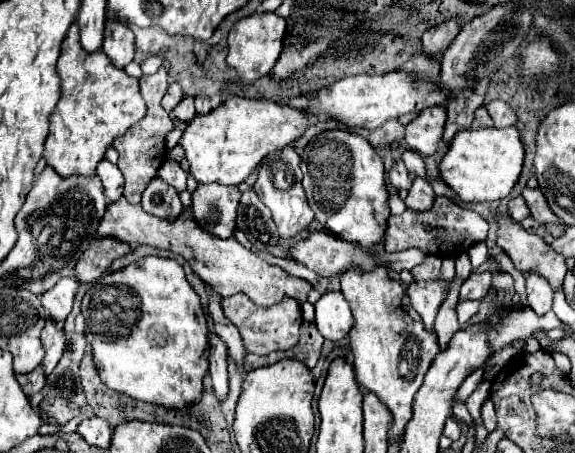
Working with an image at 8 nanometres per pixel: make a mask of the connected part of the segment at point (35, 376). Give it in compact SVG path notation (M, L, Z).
M37 367L29 375L17 375L17 381L19 381L23 393L27 397L31 397L33 393L37 393L45 387L45 371L43 371L43 367Z

